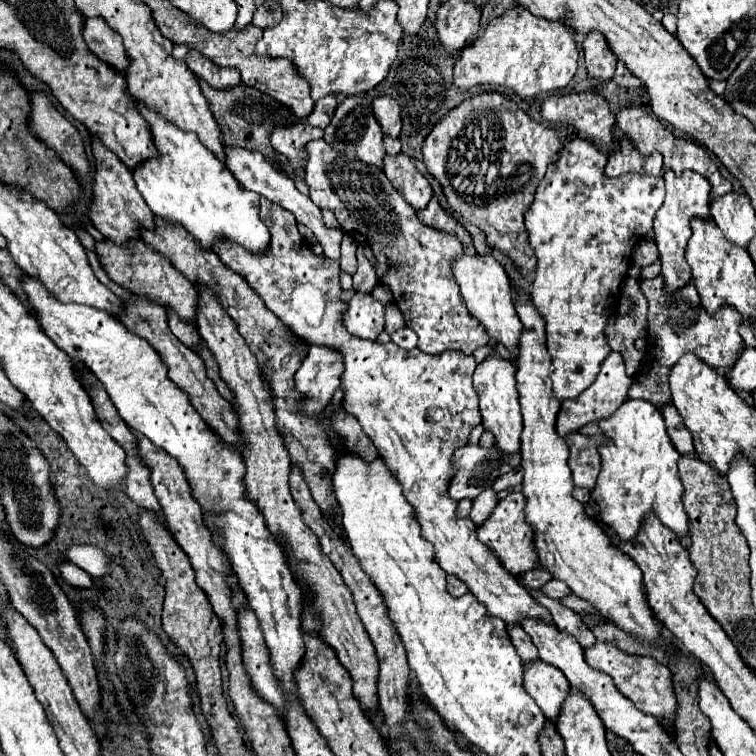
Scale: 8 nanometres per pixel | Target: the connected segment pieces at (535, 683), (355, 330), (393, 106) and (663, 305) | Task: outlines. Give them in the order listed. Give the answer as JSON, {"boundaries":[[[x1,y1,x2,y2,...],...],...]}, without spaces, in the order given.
{"boundaries":[[[543,660,523,664,523,686,527,686,527,694,537,702,541,712,555,722,559,708,569,694,569,682,563,672,553,664,543,664]],[[355,294,347,302,347,312,341,316,349,334,363,340,377,340,385,328,385,306,371,294]],[[391,96,377,98,373,102,373,112,375,112,375,118,379,120,379,124,381,124,385,134,389,134,393,138,397,138,401,134,401,128,403,128,401,108]],[[655,276,651,280,639,282,641,292,649,304,649,328,647,328,647,362,643,370,633,376,633,384,629,388,629,398,643,398,651,400,657,408,671,400,669,392,669,370,671,366,685,354,693,352,711,368,721,370,725,366,735,364,735,360,743,352,743,338,739,336,739,312,735,308,723,306,715,316,709,316,699,302,699,294,695,286,689,282,685,288,677,292,667,292,663,278]]]}

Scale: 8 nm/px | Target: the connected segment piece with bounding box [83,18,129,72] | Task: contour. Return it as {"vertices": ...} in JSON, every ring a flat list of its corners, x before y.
{"vertices":[[87,18,83,38,89,46,89,50,103,62,111,64,115,70,125,72,127,70,127,52,123,48,123,40,119,34,115,34,103,20]]}

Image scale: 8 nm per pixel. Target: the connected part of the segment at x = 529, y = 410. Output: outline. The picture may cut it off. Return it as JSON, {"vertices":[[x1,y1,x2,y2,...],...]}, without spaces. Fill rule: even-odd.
{"vertices":[[511,284,511,288,513,288,513,302,517,308,517,314,523,322,523,332,519,338,519,360,517,360,517,390,519,390,519,402,521,402,521,414,523,414,523,434,521,434,523,460,521,460,521,466,525,470,525,478,523,478,523,494,527,498,527,508,525,508,527,512,525,514,527,514,527,524,535,532,535,550,539,552,539,566,549,570,557,580,563,580,571,588,573,594,593,602,595,610,601,616,611,620,621,630,637,636,637,640,663,642,673,648,673,644,669,640,663,640,663,636,661,636,663,628,651,616,653,612,651,612,647,598,643,594,643,574,641,574,639,566,635,562,631,562,629,556,625,556,623,552,617,552,617,548,611,546,611,542,605,536,605,532,601,530,601,526,593,518,587,518,583,514,583,504,571,496,573,480,571,480,571,470,567,466,569,448,567,448,565,440,559,438,559,434,555,430,555,418,557,418,561,402,555,400,553,388,551,388,551,378,549,378,551,358,549,358,549,352,545,346,543,316,531,304,525,290,521,290,513,284]]}

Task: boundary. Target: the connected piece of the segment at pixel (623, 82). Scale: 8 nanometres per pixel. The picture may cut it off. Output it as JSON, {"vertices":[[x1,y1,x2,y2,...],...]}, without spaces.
{"vertices":[[617,62,617,72,615,72,613,80,615,80,619,86,625,86,625,88,643,86,643,82,641,82,637,76,633,76,633,74,627,70,627,66,625,66,623,62]]}

